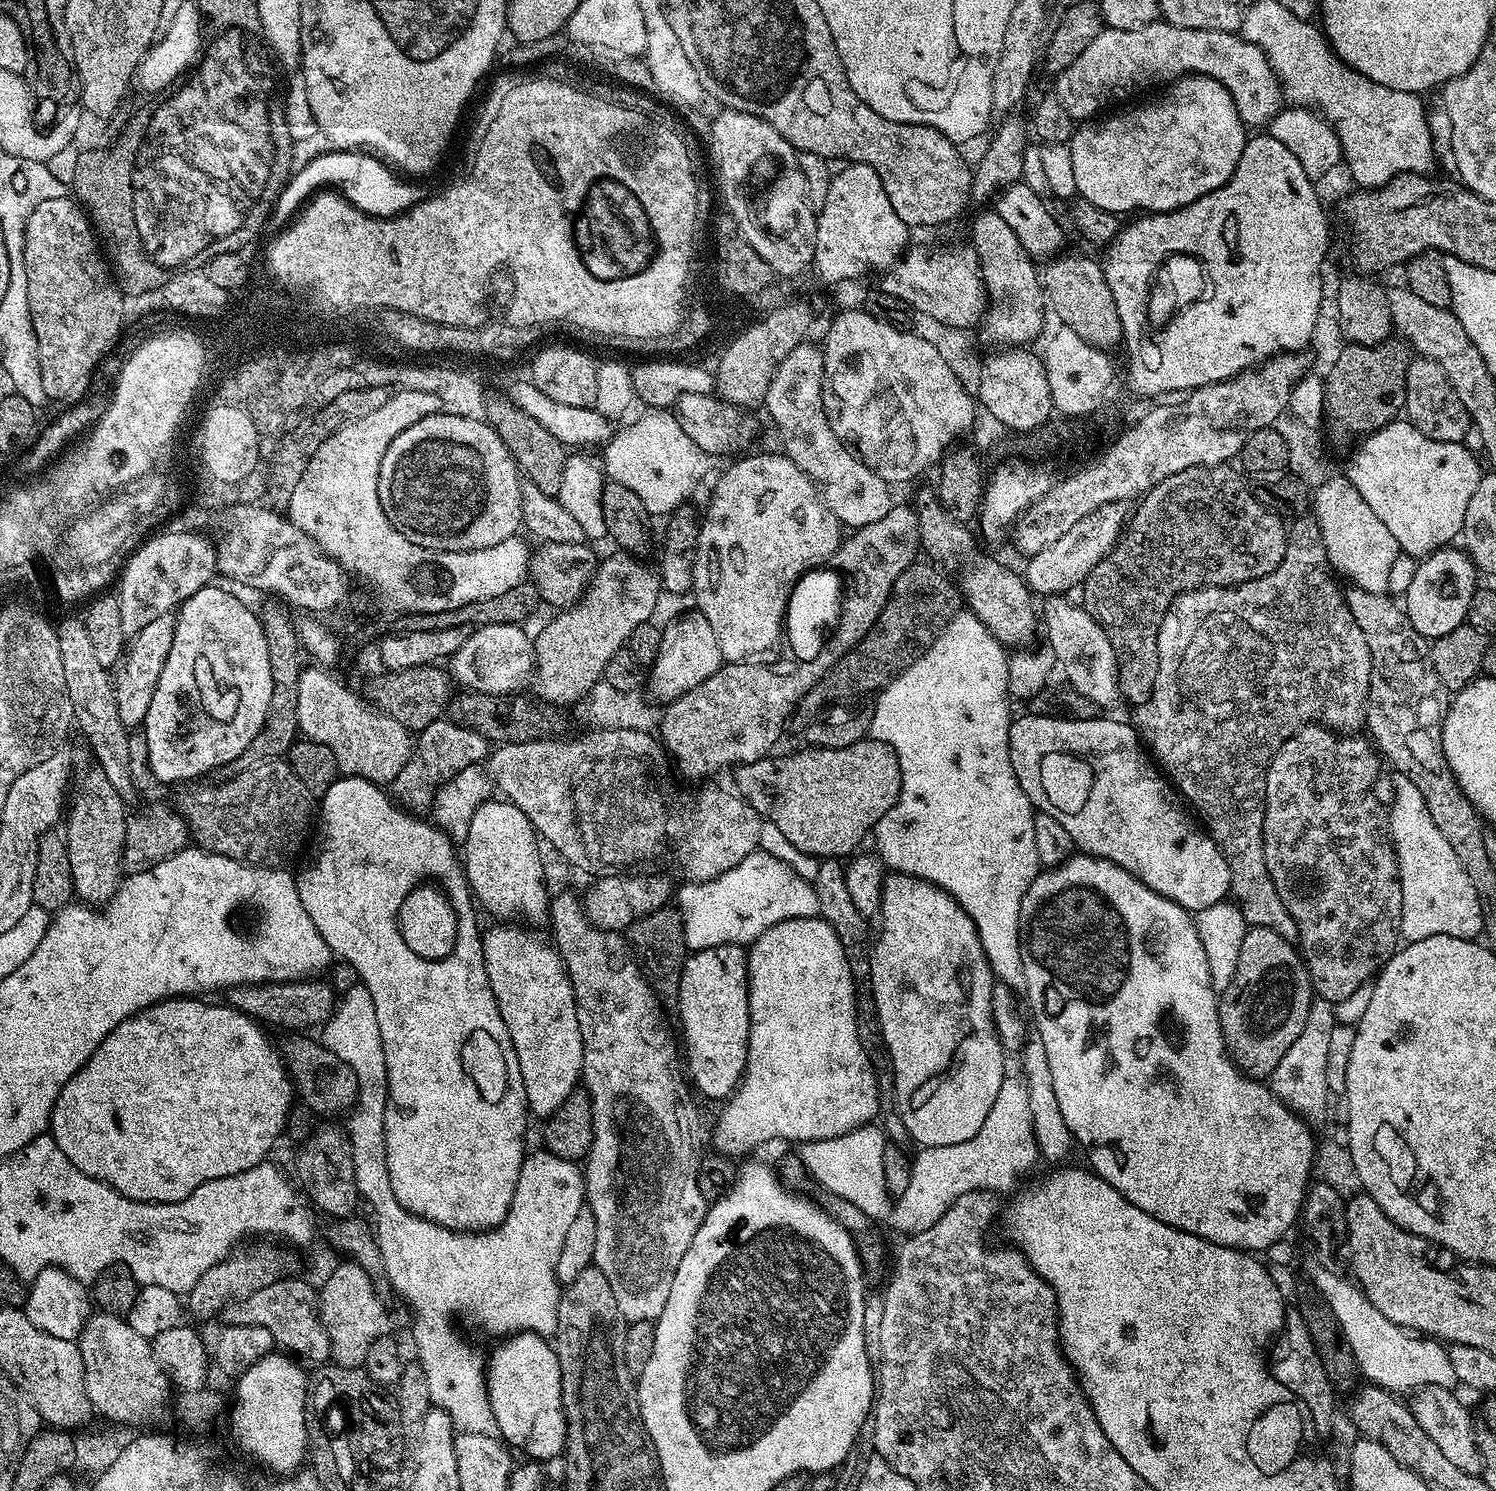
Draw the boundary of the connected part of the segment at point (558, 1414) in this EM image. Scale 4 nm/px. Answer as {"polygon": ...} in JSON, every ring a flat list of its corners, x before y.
{"polygon":[[532,1332,509,1335,501,1344,504,1345,494,1349,492,1357,489,1355,486,1360,488,1405,496,1419,496,1431,505,1445,513,1449,521,1448,528,1455,525,1457,533,1461,545,1462,555,1456,557,1459,564,1451,564,1443,568,1441,568,1423,562,1406,562,1370,558,1366,556,1349,545,1337,535,1336]]}

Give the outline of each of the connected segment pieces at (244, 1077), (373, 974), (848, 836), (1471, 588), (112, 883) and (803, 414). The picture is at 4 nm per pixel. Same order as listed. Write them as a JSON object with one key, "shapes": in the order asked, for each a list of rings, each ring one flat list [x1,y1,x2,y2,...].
{"shapes":[[[177,998,175,1000,163,1000,157,1004,151,1004,149,1008,143,1008,138,1014,126,1018,94,1050,90,1059,79,1068,62,1086,62,1090,56,1099,56,1105,52,1111,50,1135,58,1142,62,1154,78,1166,90,1178,100,1180,108,1184,116,1192,121,1192,126,1198,137,1200,143,1204,173,1204,182,1202,198,1186,202,1186,211,1180,226,1178,234,1174,242,1174,254,1166,265,1163,269,1159,268,1151,276,1144,276,1139,282,1136,288,1123,288,1111,294,1103,294,1089,284,1063,281,1049,272,1045,272,1040,263,1032,256,1020,246,1013,229,1007,227,1003,207,1004,204,998]],[[341,775,332,785,324,791,323,796,319,797,320,804,320,841,316,844,316,853,312,856,312,861,305,866,301,872,295,873,296,889,298,890,298,898,302,898,302,906,306,909,306,914,310,914,310,922,314,922,314,926,318,926,318,934,322,934,322,938,326,942,326,946,330,946,333,957,340,958,344,956,344,960,348,964,352,964,352,968,357,972,359,983,362,983,370,990,370,995,374,998,374,1011,378,1017,378,1025,382,1034,382,1047,386,1056,386,1074,388,1075,388,1096,385,1102,385,1138,386,1138,386,1165,389,1166,390,1187,394,1190,394,1196,398,1202,410,1214,421,1216,423,1220,434,1222,438,1226,448,1228,452,1232,486,1232,489,1228,496,1228,504,1221,506,1214,510,1210,510,1202,514,1202,514,1190,518,1186,518,1174,522,1170,522,1162,526,1155,526,1147,524,1148,524,1131,528,1128,528,1120,530,1121,530,1113,528,1111,528,1099,526,1098,526,1086,522,1082,522,1070,518,1070,518,1054,514,1054,514,1042,510,1042,510,1034,506,1030,506,1022,502,1022,502,1014,498,1010,498,1002,494,998,494,994,490,990,490,982,486,978,486,962,484,961,484,941,482,939,482,927,476,921,477,905,474,903,473,892,468,886,467,878,464,875,464,866,461,857,458,855,457,845,445,832,437,828,435,823,428,824,419,815,413,814,409,809,401,806,381,785,363,780,361,776,345,776]],[[871,738,854,740,845,748,807,747,801,752,792,752,789,756,773,755,771,758,739,765,734,772,735,791,767,823,778,826,778,830,782,830,782,834,786,834,790,842,796,840,794,846,797,852,809,852,812,856,818,856,817,858,851,857,857,851,855,848,867,836,869,839,882,814,896,805,896,799,900,796,898,754,886,742]],[[1456,546,1437,548,1431,556,1425,556,1414,570,1408,592,1402,596,1402,607,1410,622,1421,630,1428,630,1432,623,1455,626,1468,619,1468,607,1478,587,1478,569,1468,553]],[[93,767,91,771,85,774,76,797,73,800,71,797,70,809,66,814,66,843,70,854,73,893,85,905,104,906,120,888,124,862,122,850,126,842,129,813,124,812,126,801,120,797,118,790,114,790,114,786,110,786,110,782,106,782,102,769]],[[812,342,799,344,776,368,770,386,762,401,768,407,768,416,780,431,784,443,783,455,792,461,818,486,820,499,824,501,841,525,855,530,886,518,894,506,890,486,878,478,875,470,860,459,855,451,849,450,839,440,824,416,820,397,820,383,824,380,824,358,819,347]]]}

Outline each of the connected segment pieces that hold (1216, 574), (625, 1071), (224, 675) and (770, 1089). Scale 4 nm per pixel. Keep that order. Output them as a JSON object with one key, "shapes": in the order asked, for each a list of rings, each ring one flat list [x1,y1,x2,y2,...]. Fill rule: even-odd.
{"shapes":[[[1215,464,1212,468,1187,468,1178,474,1170,474,1170,478,1158,482,1149,492,1143,493,1138,500,1140,505,1134,508,1134,511,1129,515,1119,540,1108,551,1106,558,1102,558,1102,562,1098,562,1098,566,1094,566,1094,570,1090,570,1090,574,1084,579,1082,585,1082,593,1084,592,1083,607,1087,608,1088,613,1100,623,1102,630,1106,630,1106,638,1110,638,1110,646,1114,646,1120,694,1125,701,1129,700,1132,706,1146,703,1154,690,1154,678,1158,674,1158,630,1162,626,1162,618,1166,614,1166,610,1176,601,1181,592,1191,592,1194,588,1205,586,1230,588,1251,580,1257,580,1275,570,1286,554,1288,533,1285,521,1266,506,1262,506,1262,502,1258,502,1254,498,1251,487,1247,483,1244,485,1245,477,1235,467,1233,468,1228,464]],[[564,892,561,896,553,895,550,900,550,923,556,935,554,947,564,959,568,977,576,999,578,1026,582,1030,582,1088,592,1103,592,1145,582,1164,584,1174,584,1195,586,1207,594,1214,595,1243,592,1264,602,1274,606,1274,606,1282,610,1282,610,1290,614,1290,614,1299,618,1301,618,1310,622,1310,625,1318,632,1320,656,1321,666,1310,666,1298,670,1298,670,1286,674,1286,674,1274,678,1270,678,1262,682,1262,682,1254,690,1250,690,1242,694,1242,694,1234,698,1234,698,1226,702,1226,704,1215,708,1212,709,1201,704,1199,702,1190,698,1190,698,1174,700,1173,700,1112,696,1109,697,1097,690,1087,689,1081,682,1075,682,1068,676,1065,678,1048,672,1045,672,1036,668,1033,668,1024,662,1005,652,992,648,979,630,947,629,941,619,931,608,932,588,920,581,897,572,892]],[[209,586,199,588,189,600,184,601,178,609,176,616,176,629,174,630,174,642,170,646,170,654,166,658,166,666,162,666,162,674,158,678,158,686,154,686,154,698,150,698,150,710,146,710,142,731,145,734,146,743,149,746,149,766,156,775,159,783,176,784,179,780,192,782,195,776,207,777,215,768,234,762,254,742,256,735,264,729,266,710,270,706,270,694,272,693,272,679,270,678,270,654,266,654,266,634,260,617,254,611,251,612,236,596,231,596,224,588]],[[820,916,806,918,790,918,786,922,778,922,770,926,760,935,759,940,747,949,748,954,748,1005,750,1006,750,1038,748,1039,748,1064,744,1068,744,1078,735,1092,723,1105,720,1117,716,1120,716,1129,712,1132,712,1144,717,1153,729,1158,737,1158,743,1152,752,1152,759,1144,767,1140,798,1140,805,1142,838,1138,839,1135,850,1134,864,1125,871,1125,877,1119,882,1099,880,1099,880,1084,876,1081,878,1072,873,1065,873,1057,861,1037,856,1021,856,986,857,980,852,975,846,950,841,947,819,948,816,944,839,945,838,934,827,921],[780,944,808,944,805,948,783,948]]]}

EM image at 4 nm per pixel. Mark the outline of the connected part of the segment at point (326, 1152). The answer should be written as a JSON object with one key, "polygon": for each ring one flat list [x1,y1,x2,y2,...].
{"polygon":[[335,1123,325,1124,328,1125,325,1128,317,1127,309,1140,297,1147,300,1149,296,1152,295,1179,313,1209,321,1208,328,1218,348,1218,355,1213,352,1211,356,1208,356,1200,358,1201,354,1163,351,1161,351,1142,346,1131,340,1128,338,1130,332,1125]]}

